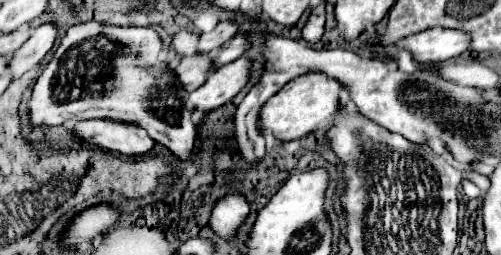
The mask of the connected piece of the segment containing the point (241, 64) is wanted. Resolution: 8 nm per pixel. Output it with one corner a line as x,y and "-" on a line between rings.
240,57
232,63
222,65
208,77
208,81
200,89
190,93
188,105
196,113
222,107
246,87
246,83
250,81
250,69
252,69
252,63
248,57

